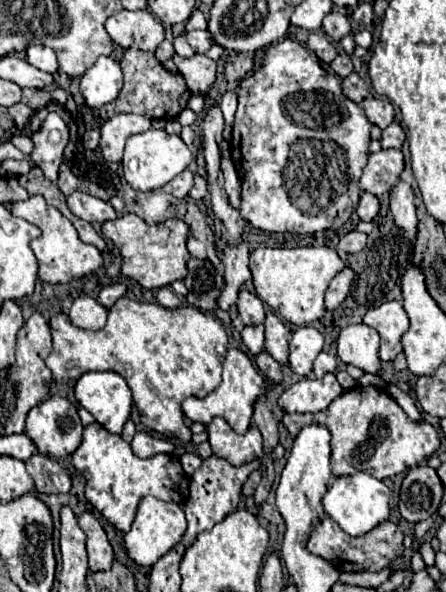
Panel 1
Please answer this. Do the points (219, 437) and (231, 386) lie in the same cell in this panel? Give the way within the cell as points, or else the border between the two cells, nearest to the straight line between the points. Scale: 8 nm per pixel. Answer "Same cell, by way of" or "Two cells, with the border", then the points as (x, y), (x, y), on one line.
Two cells, with the border (206, 426), (214, 417), (223, 417), (232, 429), (241, 434), (246, 433), (251, 426)

